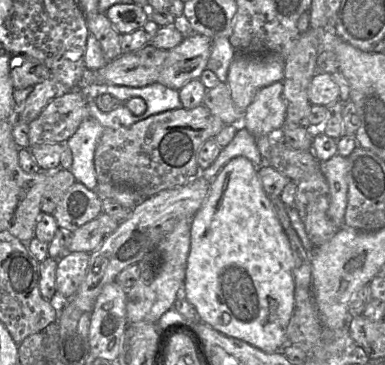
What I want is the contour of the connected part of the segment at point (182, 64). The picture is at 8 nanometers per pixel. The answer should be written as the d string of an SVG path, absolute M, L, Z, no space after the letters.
M192 34L168 50L157 83L180 90L189 81L199 79L206 69L212 43L207 36Z

